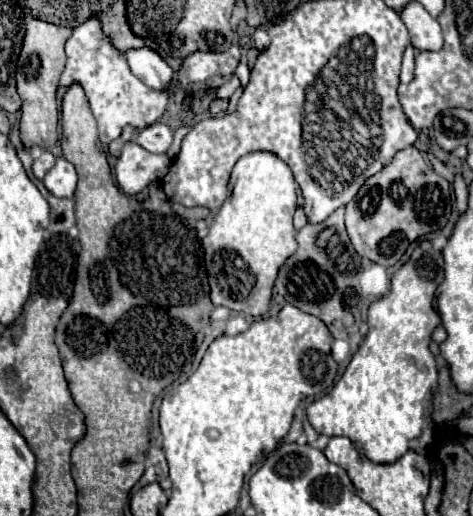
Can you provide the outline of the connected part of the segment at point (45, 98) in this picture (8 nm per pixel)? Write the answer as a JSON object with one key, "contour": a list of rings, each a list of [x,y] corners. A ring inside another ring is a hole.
{"contour":[[[30,20],[26,24],[24,46],[20,52],[20,66],[24,72],[16,72],[18,94],[22,98],[22,120],[20,120],[20,138],[24,146],[50,148],[58,142],[58,102],[56,90],[62,68],[66,64],[64,44],[72,36],[72,28],[48,24],[42,20]]]}

